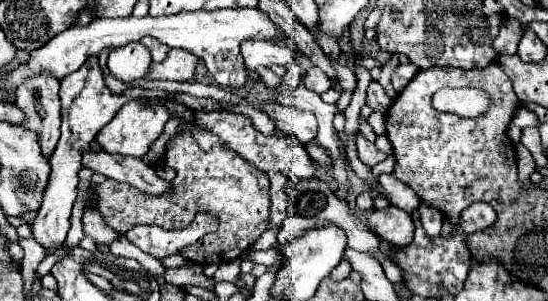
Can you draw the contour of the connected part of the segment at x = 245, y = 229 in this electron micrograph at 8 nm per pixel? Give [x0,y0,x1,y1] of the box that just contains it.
[96,128,270,266]

